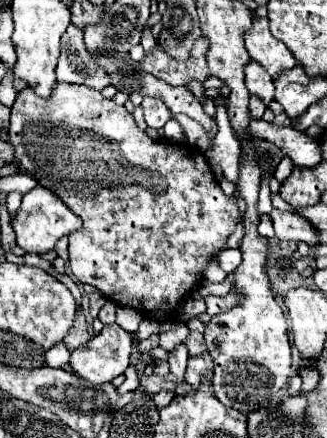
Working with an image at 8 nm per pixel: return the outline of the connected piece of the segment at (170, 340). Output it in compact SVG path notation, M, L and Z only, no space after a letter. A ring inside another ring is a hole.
M171 319L171 321L165 321L165 323L161 325L161 331L159 331L159 333L161 333L161 335L159 335L159 345L161 345L165 351L171 351L175 345L179 345L179 343L185 341L190 330L185 323Z

